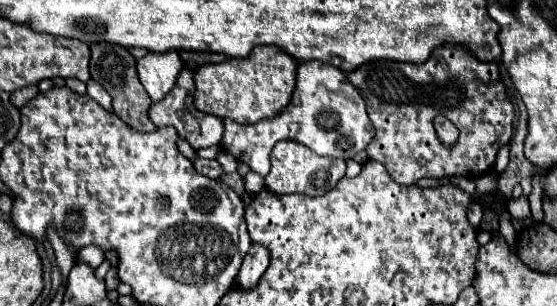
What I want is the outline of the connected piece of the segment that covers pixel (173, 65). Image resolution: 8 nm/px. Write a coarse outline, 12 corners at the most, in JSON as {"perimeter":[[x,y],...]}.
{"perimeter":[[177,51],[147,53],[139,81],[153,101],[175,85],[183,61]]}

